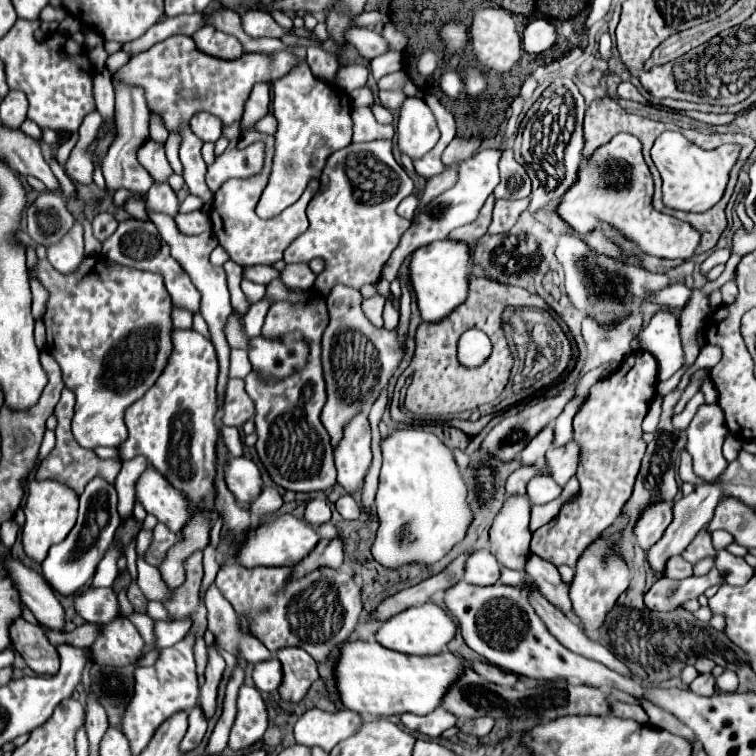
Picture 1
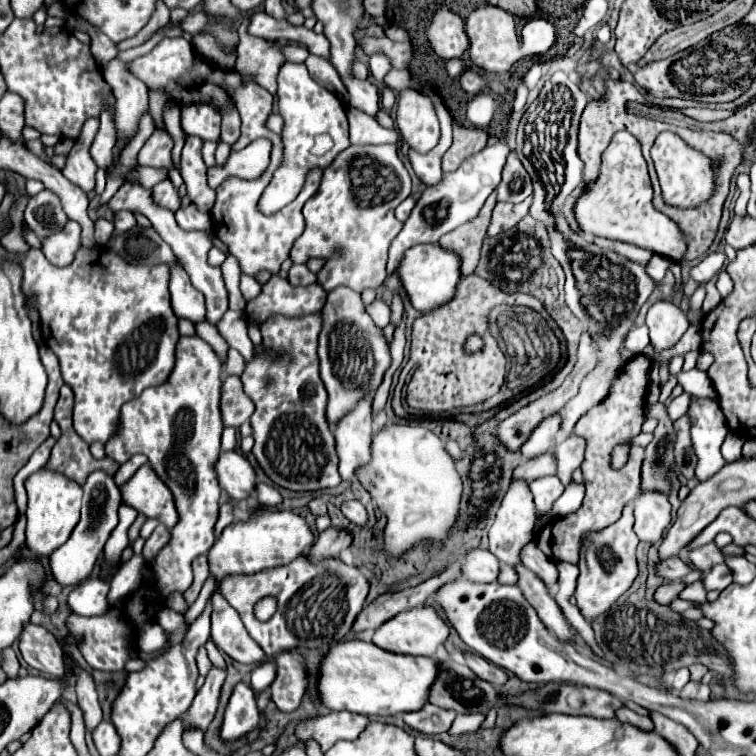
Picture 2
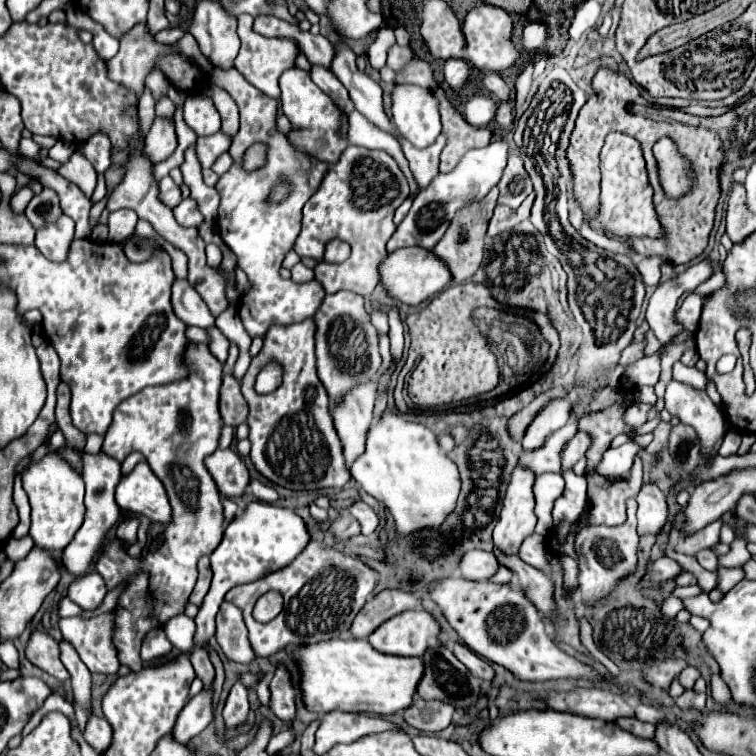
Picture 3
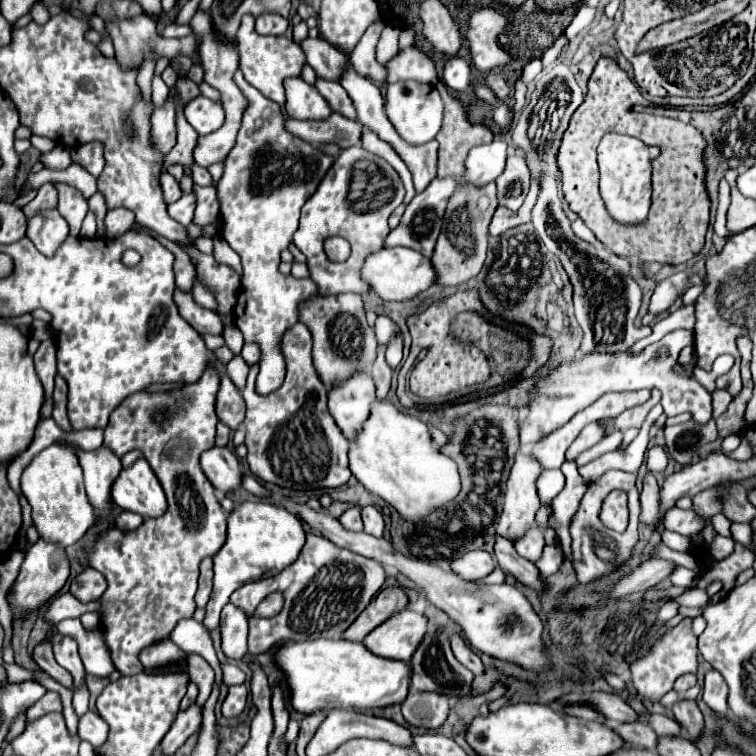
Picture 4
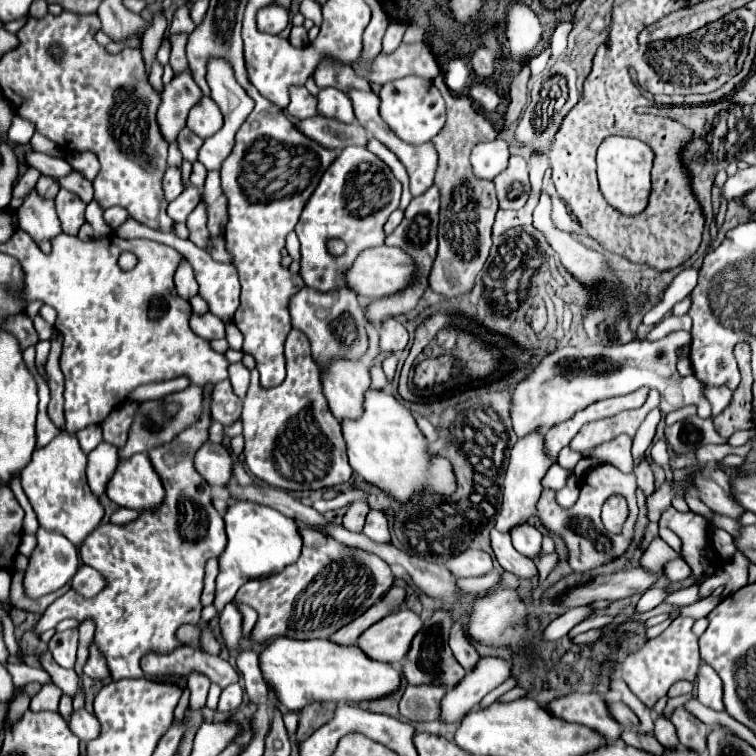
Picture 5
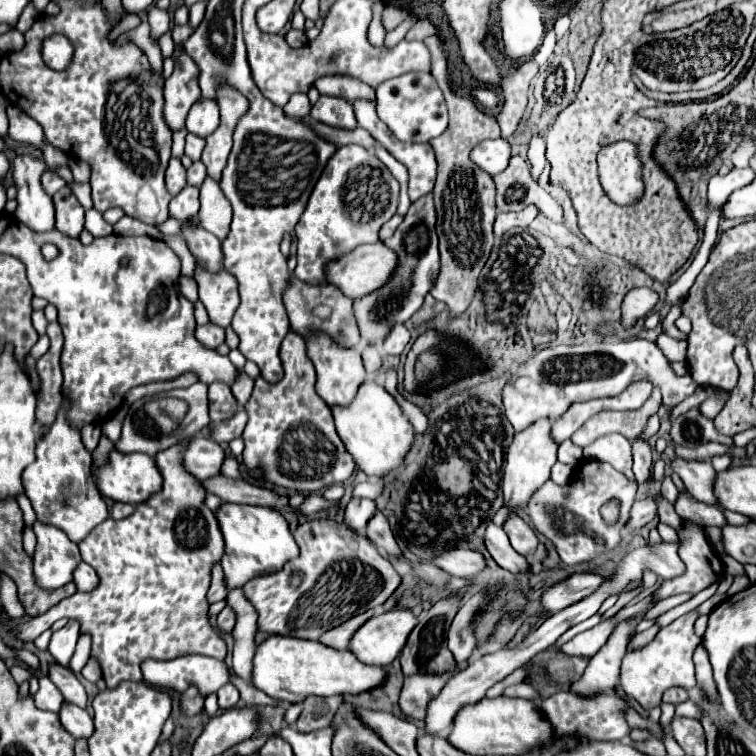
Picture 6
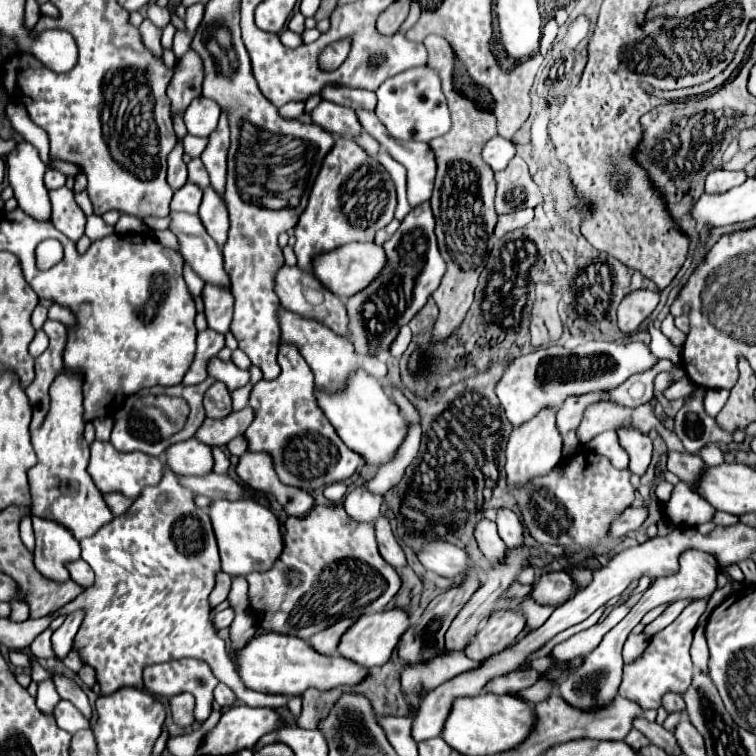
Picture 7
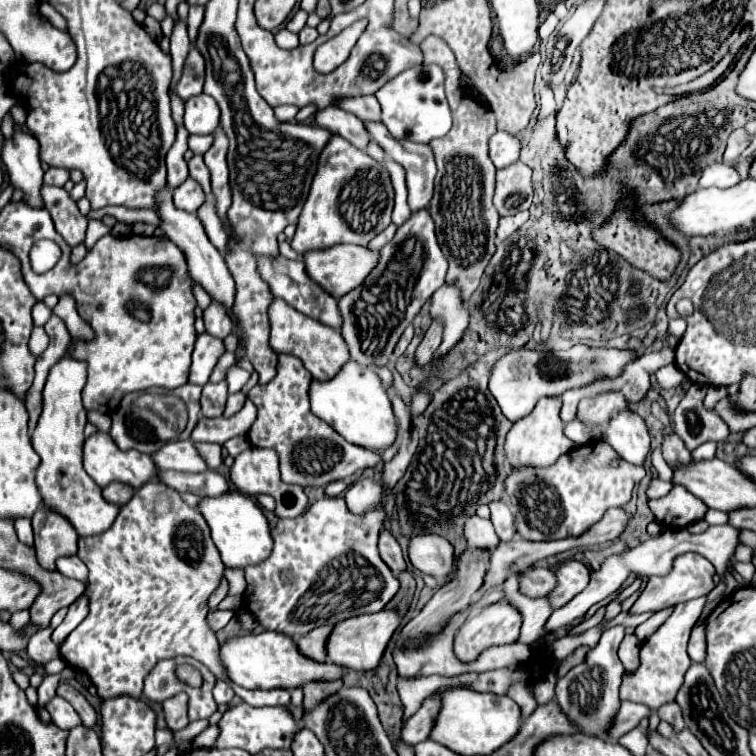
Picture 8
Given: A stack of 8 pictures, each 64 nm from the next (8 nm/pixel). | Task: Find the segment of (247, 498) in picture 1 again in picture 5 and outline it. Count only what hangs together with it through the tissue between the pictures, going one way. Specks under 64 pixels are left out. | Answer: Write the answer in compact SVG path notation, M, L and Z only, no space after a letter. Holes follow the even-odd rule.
M206 442L194 454L194 468L210 486L226 486L232 478L230 452L222 444Z

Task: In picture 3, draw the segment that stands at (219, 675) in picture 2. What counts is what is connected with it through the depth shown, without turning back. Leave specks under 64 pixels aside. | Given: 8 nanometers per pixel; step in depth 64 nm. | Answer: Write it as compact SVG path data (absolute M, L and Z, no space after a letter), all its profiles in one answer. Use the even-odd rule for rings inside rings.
M212 690L210 694L198 694L192 698L184 710L178 714L178 720L172 730L172 738L178 744L186 744L192 736L200 734L212 722Z

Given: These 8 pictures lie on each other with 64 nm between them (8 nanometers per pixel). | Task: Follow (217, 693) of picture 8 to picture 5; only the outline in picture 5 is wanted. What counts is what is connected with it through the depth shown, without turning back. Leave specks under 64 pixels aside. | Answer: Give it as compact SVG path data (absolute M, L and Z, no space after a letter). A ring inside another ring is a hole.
M230 684L230 686L224 688L222 694L220 694L218 710L232 714L232 712L242 704L242 696L244 696L244 688L242 688L240 684Z

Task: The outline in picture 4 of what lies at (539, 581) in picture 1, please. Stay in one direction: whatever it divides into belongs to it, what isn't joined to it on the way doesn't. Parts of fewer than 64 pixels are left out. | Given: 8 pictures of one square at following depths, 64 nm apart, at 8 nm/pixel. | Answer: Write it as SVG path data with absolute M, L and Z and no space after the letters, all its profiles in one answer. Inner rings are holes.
M532 526L526 530L524 536L520 536L516 542L516 552L528 560L538 560L542 556L544 550L544 538L542 538L542 530L538 526Z

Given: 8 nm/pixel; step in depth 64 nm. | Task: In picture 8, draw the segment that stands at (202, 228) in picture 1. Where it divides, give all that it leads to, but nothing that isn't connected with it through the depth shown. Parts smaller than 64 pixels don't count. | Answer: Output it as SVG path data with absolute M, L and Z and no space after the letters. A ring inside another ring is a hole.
M186 178L176 190L174 190L174 206L188 210L188 212L196 212L202 204L204 204L204 192L198 186L196 180Z

